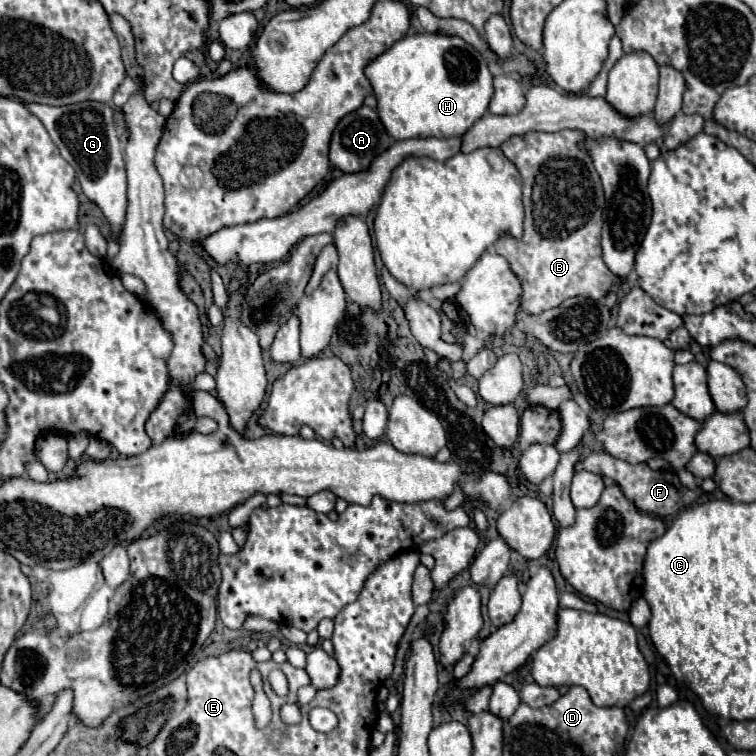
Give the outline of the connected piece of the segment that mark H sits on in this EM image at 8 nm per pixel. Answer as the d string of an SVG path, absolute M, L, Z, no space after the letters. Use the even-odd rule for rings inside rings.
M418 33L404 37L366 67L366 77L370 79L378 99L380 121L384 123L386 131L398 141L410 137L442 139L448 135L462 135L488 111L488 103L494 95L492 75L488 71L484 55L456 35Z

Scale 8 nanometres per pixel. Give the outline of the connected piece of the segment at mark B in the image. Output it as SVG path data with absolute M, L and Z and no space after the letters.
M564 129L562 133L526 133L526 135L512 135L510 139L506 139L502 143L502 153L518 167L522 179L524 179L524 207L526 207L526 217L524 217L524 235L522 239L514 239L512 235L502 235L496 243L494 243L494 251L504 255L512 269L516 271L516 275L522 281L524 293L520 297L520 311L528 311L530 315L540 315L552 307L562 305L562 301L570 299L570 297L586 297L592 301L600 301L606 297L606 293L610 291L612 283L616 281L616 275L612 275L612 271L606 267L604 259L602 259L602 247L600 247L600 229L602 229L602 209L604 209L604 191L602 191L602 183L600 177L596 175L596 169L592 167L592 159L590 155L586 155L584 151L578 149L578 143L584 139L584 133L580 131L572 131L572 129Z

